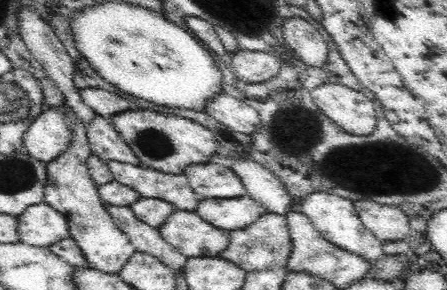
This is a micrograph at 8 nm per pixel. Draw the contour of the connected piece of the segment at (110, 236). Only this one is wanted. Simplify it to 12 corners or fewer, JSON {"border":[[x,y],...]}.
{"border":[[86,127],[46,164],[44,201],[68,218],[91,269],[118,274],[136,249],[105,211]]}

